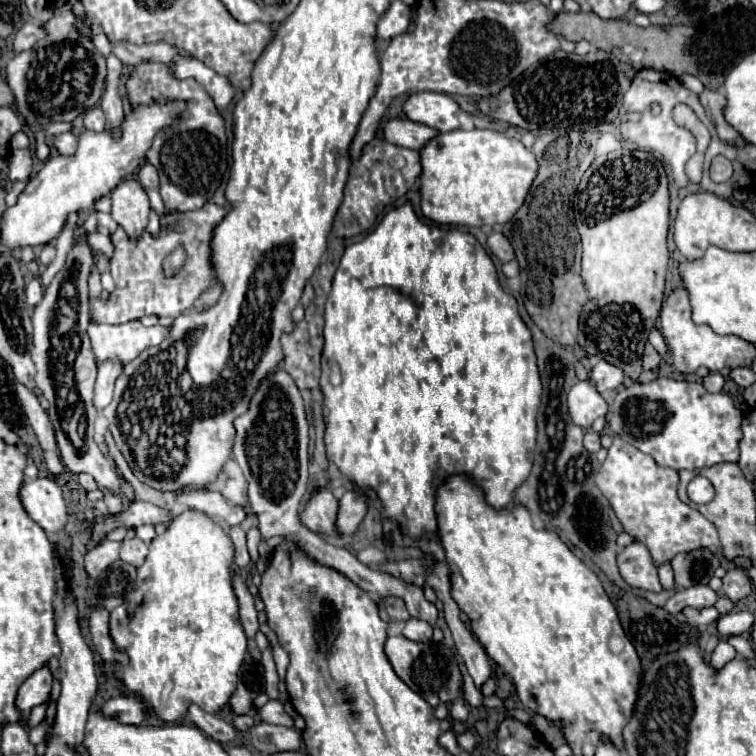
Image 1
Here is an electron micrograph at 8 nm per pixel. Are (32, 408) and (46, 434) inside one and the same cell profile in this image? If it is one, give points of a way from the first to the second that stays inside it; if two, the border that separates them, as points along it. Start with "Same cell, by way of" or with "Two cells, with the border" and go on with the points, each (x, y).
Same cell, by way of (41, 419)

